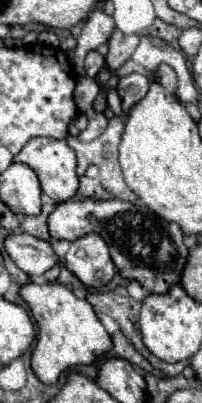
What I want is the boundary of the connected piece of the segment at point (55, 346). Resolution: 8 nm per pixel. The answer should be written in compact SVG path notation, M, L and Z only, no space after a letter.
M27 282L19 288L19 296L33 310L33 318L37 324L37 338L35 338L35 348L31 354L31 368L41 382L45 384L57 382L59 374L65 368L89 364L95 360L97 354L103 354L111 348L111 338L105 332L103 324L97 320L93 306L87 300L77 298L63 284Z

